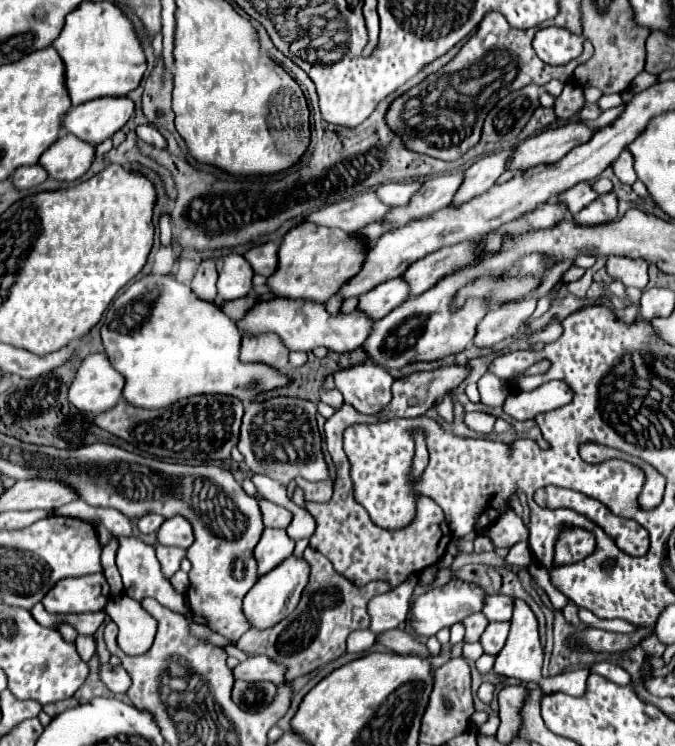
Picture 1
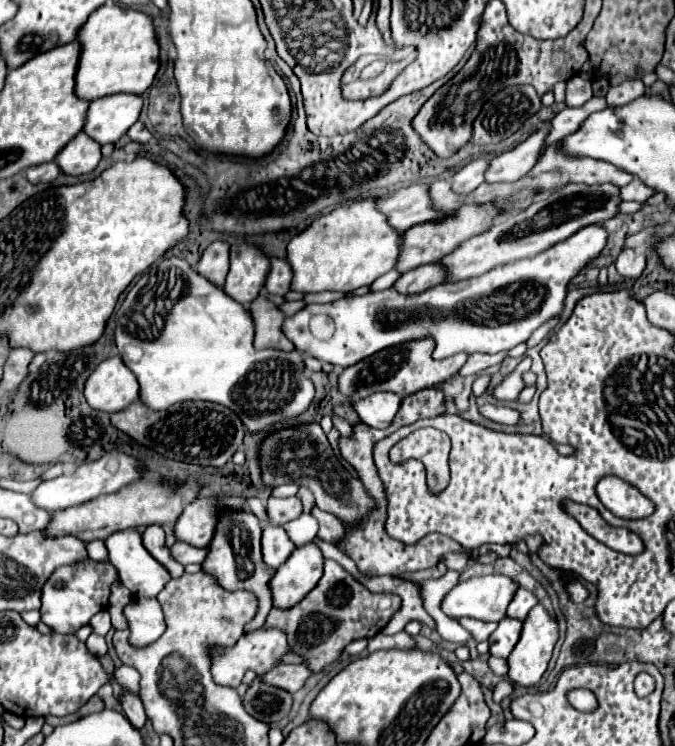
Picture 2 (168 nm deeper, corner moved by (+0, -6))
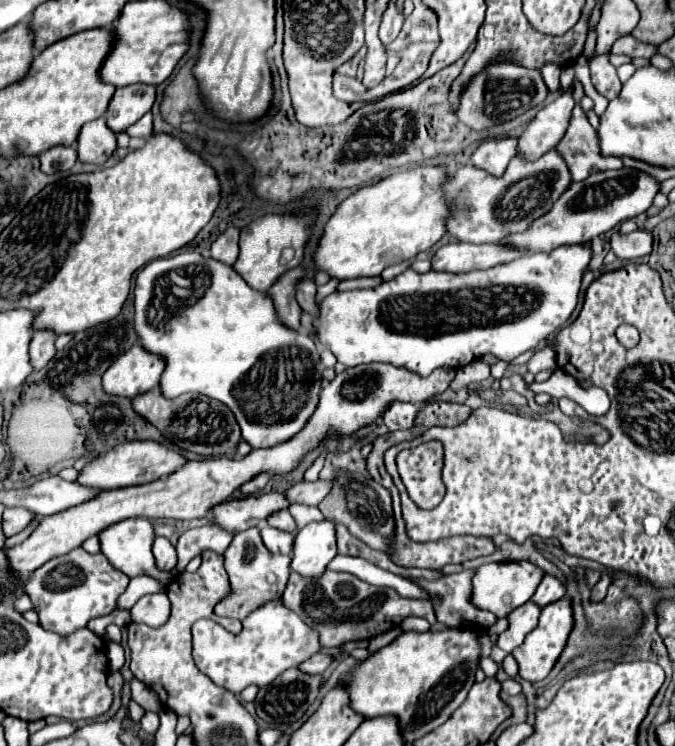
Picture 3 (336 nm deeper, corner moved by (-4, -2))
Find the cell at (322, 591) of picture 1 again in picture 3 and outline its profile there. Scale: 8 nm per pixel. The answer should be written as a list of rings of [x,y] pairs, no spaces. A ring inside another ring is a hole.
[[[292,572],[282,600],[306,624],[320,632],[320,644],[324,648],[332,648],[348,640],[370,640],[378,632],[400,626],[400,622],[408,616],[426,618],[430,624],[436,622],[430,600],[400,596],[392,588],[372,586],[348,572],[324,572],[318,578],[304,578]]]

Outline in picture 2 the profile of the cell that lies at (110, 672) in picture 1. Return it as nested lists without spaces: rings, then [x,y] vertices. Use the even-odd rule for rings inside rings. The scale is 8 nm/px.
[[[124,690],[122,696],[120,696],[120,706],[124,708],[126,718],[128,718],[136,728],[142,728],[142,726],[144,726],[146,714],[144,714],[142,700],[140,700],[136,694],[132,694],[130,690]]]

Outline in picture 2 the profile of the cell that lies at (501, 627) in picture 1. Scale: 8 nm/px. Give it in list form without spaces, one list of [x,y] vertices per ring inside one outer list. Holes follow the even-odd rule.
[[[506,618],[498,624],[498,628],[490,634],[488,642],[490,642],[490,654],[498,656],[498,658],[508,658],[512,648],[518,642],[522,630],[522,622],[514,620],[514,618]]]

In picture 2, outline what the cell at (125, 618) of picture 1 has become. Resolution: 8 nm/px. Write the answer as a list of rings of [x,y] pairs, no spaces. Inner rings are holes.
[[[132,598],[124,608],[124,618],[130,630],[130,644],[134,648],[146,648],[156,642],[166,630],[162,608],[156,598]]]

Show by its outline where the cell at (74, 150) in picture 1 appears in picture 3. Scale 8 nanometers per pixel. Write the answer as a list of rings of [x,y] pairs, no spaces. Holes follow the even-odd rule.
[[[104,118],[92,120],[80,130],[76,150],[78,150],[78,160],[104,164],[110,158],[110,154],[116,150],[116,134],[108,128]]]

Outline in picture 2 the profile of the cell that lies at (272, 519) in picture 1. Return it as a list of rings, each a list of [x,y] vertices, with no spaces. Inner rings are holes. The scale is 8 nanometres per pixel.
[[[296,496],[292,498],[268,498],[266,504],[268,522],[272,526],[284,526],[290,520],[296,520],[302,514],[302,504]]]

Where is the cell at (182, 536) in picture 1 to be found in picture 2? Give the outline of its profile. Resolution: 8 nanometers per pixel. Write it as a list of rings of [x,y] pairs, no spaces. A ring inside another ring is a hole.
[[[210,496],[194,500],[194,504],[186,504],[182,516],[176,520],[174,536],[186,544],[194,544],[196,548],[206,548],[212,540],[214,526],[218,520],[218,508],[244,508],[244,498],[232,496]]]

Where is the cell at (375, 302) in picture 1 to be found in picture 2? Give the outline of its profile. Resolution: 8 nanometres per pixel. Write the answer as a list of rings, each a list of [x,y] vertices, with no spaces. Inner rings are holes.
[[[424,264],[418,266],[406,274],[402,274],[394,288],[402,292],[404,296],[416,296],[416,292],[426,292],[426,288],[432,288],[444,280],[444,270],[440,264]]]

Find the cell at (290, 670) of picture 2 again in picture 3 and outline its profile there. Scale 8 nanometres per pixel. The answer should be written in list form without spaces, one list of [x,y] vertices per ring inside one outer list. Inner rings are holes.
[[[320,652],[320,654],[312,656],[312,658],[308,658],[306,662],[302,662],[300,670],[306,672],[306,674],[322,674],[332,662],[334,662],[334,656]]]

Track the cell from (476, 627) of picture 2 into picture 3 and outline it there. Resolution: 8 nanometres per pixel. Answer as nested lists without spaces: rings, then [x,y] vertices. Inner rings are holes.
[[[462,570],[458,574],[442,576],[438,580],[422,580],[422,578],[410,578],[414,584],[418,584],[424,592],[434,596],[434,610],[436,620],[448,628],[458,626],[476,626],[476,618],[480,614],[474,604],[470,604],[470,592],[472,592],[472,580],[474,570]]]

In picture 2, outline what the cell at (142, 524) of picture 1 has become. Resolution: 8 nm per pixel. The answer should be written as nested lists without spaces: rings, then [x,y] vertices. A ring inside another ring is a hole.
[[[154,524],[154,526],[146,528],[144,534],[142,534],[142,540],[144,540],[146,550],[148,550],[160,564],[164,564],[164,566],[168,568],[168,572],[170,572],[172,578],[178,578],[178,576],[184,574],[184,566],[182,566],[182,564],[176,564],[176,562],[170,558],[170,550],[168,550],[166,544],[164,544],[164,530],[162,530],[162,526]]]

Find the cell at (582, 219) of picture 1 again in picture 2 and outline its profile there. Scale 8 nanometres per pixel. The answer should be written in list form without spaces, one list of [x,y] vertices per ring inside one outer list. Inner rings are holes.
[[[594,224],[590,228],[580,228],[574,236],[562,240],[560,244],[548,248],[542,254],[536,254],[534,258],[524,258],[512,264],[496,266],[484,276],[468,278],[456,284],[438,284],[438,288],[430,288],[418,296],[402,296],[394,288],[388,288],[382,292],[372,292],[356,298],[342,298],[328,304],[308,304],[300,312],[284,320],[282,332],[298,352],[318,358],[322,362],[330,362],[338,368],[352,366],[382,348],[426,336],[432,336],[436,340],[434,348],[436,360],[454,356],[462,350],[468,354],[472,352],[496,354],[502,350],[510,350],[520,342],[526,342],[540,324],[562,312],[562,302],[566,296],[568,282],[584,268],[586,262],[590,262],[602,252],[606,240],[608,240],[606,228],[602,224]]]

